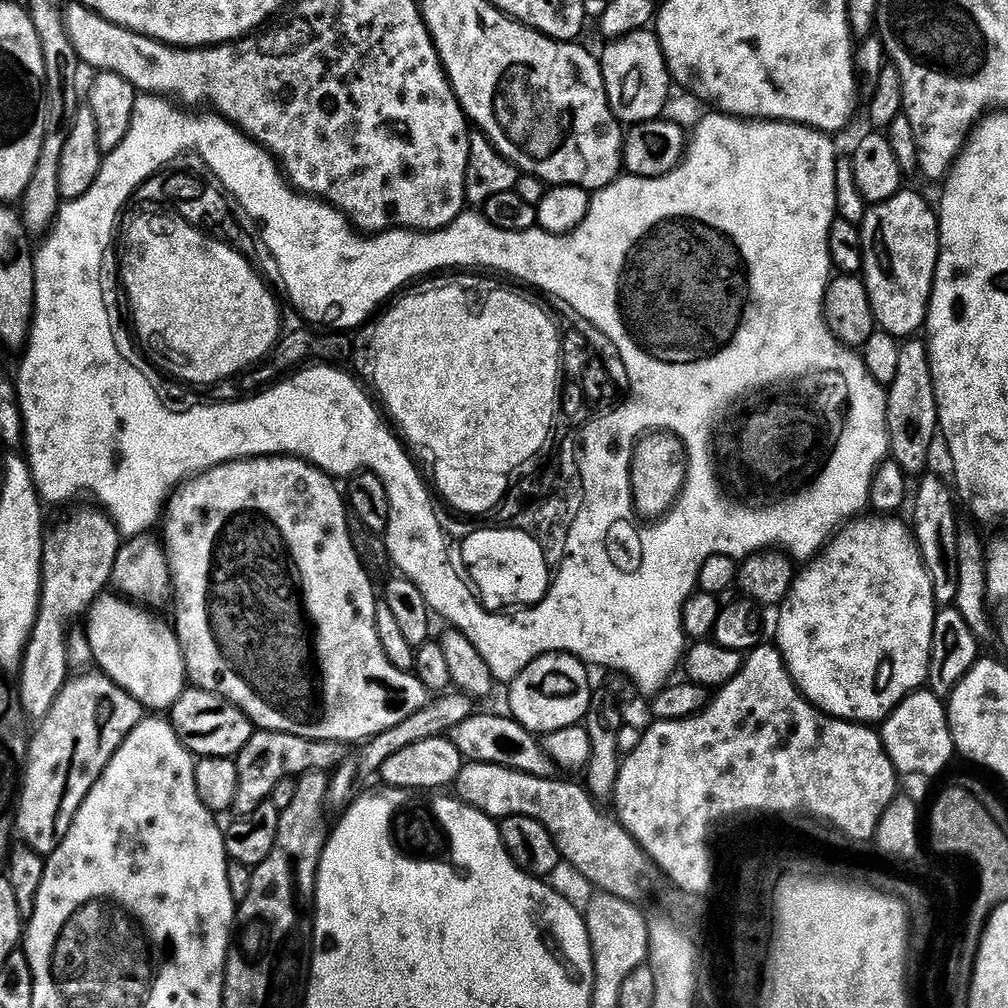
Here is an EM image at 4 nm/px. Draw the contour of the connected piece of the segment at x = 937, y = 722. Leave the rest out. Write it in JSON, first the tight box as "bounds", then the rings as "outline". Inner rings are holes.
{"bounds":[879,690,957,776],"outline":[[[917,690],[907,696],[883,721],[879,733],[897,773],[903,775],[936,776],[946,771],[952,756],[957,755],[945,701],[931,690]]]}

